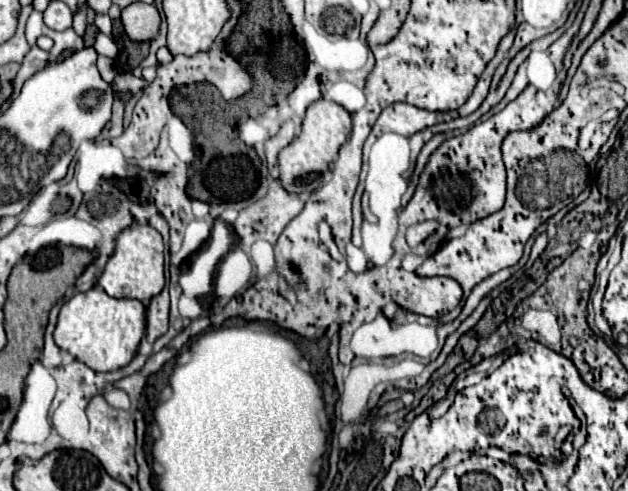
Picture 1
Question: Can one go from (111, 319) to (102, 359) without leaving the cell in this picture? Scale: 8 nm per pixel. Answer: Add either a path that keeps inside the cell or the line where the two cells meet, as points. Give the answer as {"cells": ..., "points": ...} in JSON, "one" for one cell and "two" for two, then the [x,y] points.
{"cells":"one","points":[[98,352]]}

